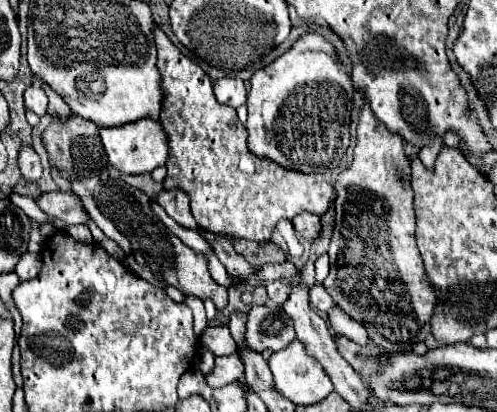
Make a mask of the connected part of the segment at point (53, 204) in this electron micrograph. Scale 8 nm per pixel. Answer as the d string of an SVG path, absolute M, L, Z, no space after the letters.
M63 191L41 193L37 199L37 205L45 215L61 219L65 221L65 225L87 223L87 213L81 207L81 201L71 193L63 193Z

